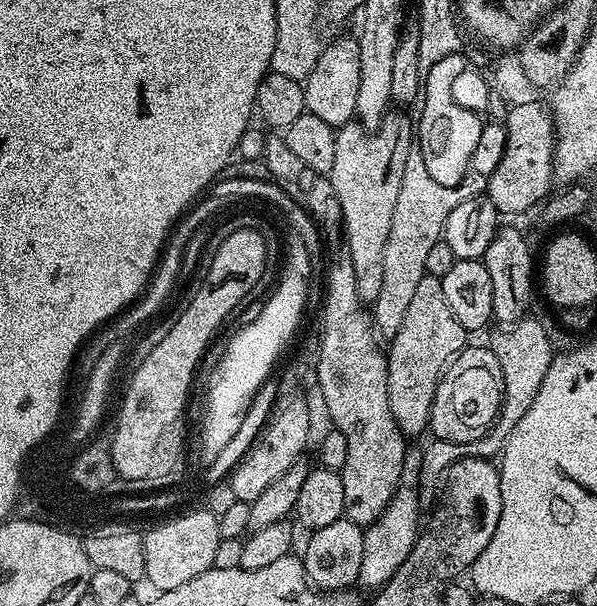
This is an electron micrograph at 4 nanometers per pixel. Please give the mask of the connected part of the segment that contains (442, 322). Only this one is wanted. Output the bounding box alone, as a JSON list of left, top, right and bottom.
[387,277,466,438]

